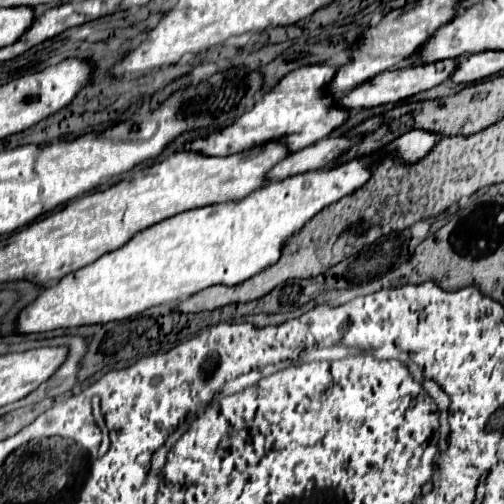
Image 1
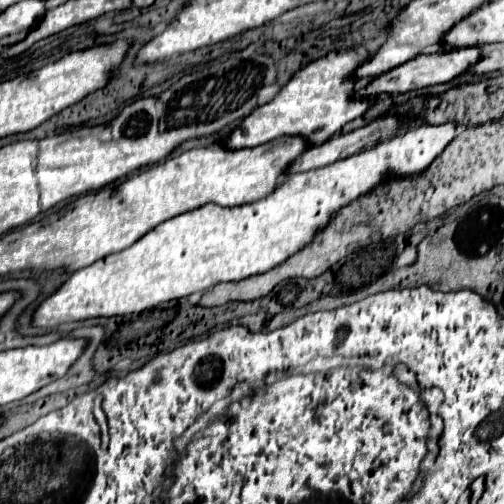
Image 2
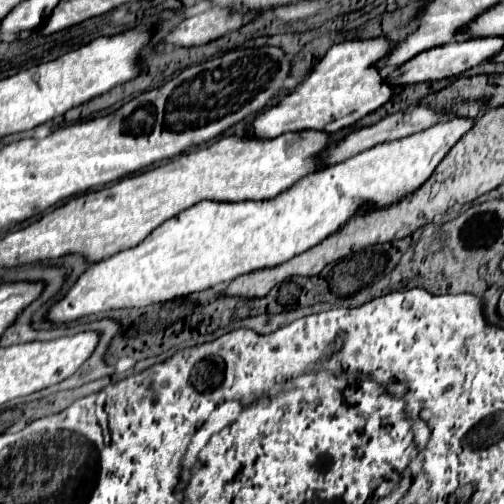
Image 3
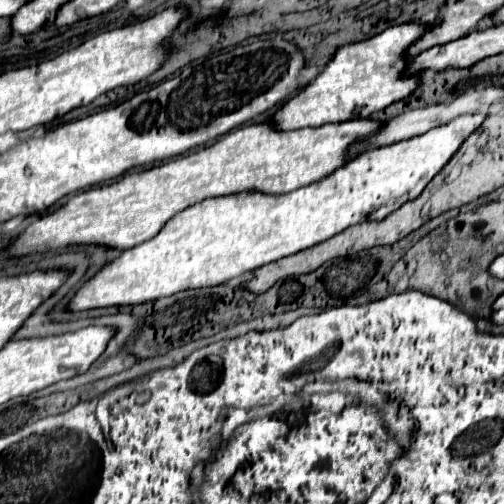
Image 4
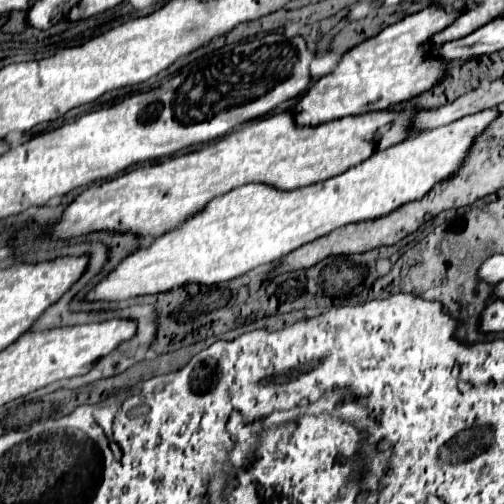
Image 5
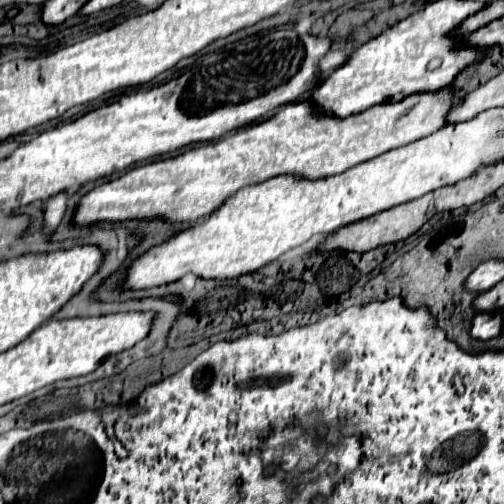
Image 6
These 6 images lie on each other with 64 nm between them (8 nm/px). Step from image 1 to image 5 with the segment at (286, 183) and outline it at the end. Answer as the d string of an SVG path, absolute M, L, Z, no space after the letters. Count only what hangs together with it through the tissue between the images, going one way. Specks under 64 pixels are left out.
M484 110L476 112L472 116L464 116L448 126L440 126L428 132L420 132L416 136L410 136L410 140L402 140L400 144L394 144L394 148L386 148L384 152L374 152L368 160L362 160L356 164L356 168L348 168L348 172L342 172L340 176L328 178L324 182L316 182L312 186L296 188L292 192L276 190L266 184L246 184L242 188L236 188L224 196L212 198L200 212L178 224L174 230L164 232L160 238L156 238L150 246L138 248L128 258L124 258L110 274L106 274L86 296L88 302L112 302L112 300L128 300L144 294L160 294L168 292L186 284L202 284L212 286L218 282L232 280L236 276L246 274L248 270L254 270L256 266L270 264L274 260L280 260L282 256L290 254L292 250L326 236L328 232L342 228L352 222L360 220L374 220L380 216L386 216L388 212L400 208L406 202L418 200L424 196L436 182L442 182L450 178L458 168L460 162L466 158L466 154L472 148L474 138L498 116L498 112Z

